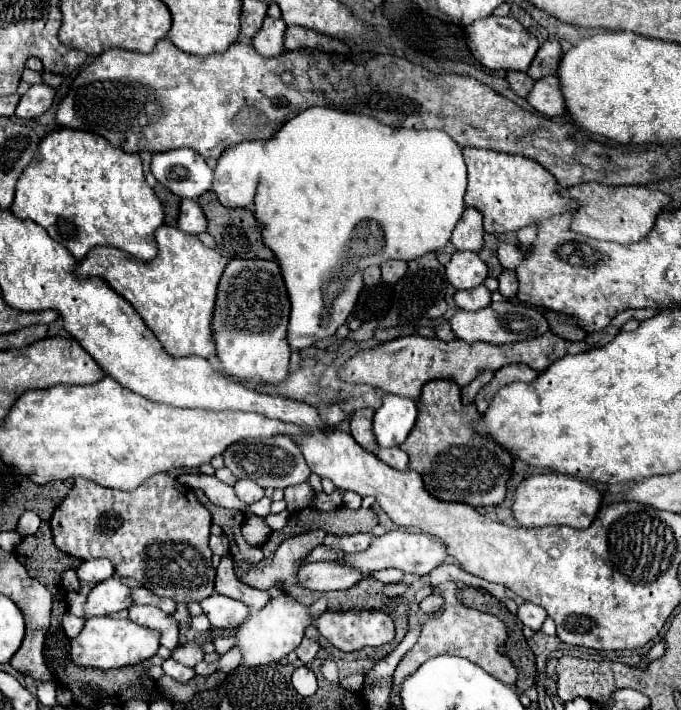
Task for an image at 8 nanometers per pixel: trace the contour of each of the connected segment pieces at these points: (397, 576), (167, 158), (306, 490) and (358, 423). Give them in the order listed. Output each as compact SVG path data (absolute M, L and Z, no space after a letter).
M377 570L371 574L375 580L383 582L383 584L391 584L391 582L401 582L403 580L403 572L399 570Z
M179 148L153 154L151 174L179 198L195 200L205 194L213 182L213 170L191 148Z
M309 482L285 488L285 502L287 502L287 510L289 512L307 508L311 500L313 500L313 488L311 488Z
M361 408L355 410L351 416L351 436L357 440L359 446L363 446L369 452L375 452L375 436L371 430L373 422L373 410L371 408Z

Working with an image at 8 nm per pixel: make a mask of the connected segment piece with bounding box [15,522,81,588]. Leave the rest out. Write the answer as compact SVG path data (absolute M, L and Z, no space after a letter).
M41 522L41 528L37 530L37 534L25 536L21 540L21 544L15 548L15 556L19 558L19 562L23 562L23 566L31 574L31 578L35 578L43 584L55 582L55 588L59 584L57 582L59 574L65 568L77 568L81 564L79 558L63 554L53 544L49 522Z

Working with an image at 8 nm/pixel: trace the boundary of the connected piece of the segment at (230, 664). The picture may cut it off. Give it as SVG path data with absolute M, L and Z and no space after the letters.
M235 646L235 648L231 648L227 654L223 654L221 656L221 660L219 660L219 670L223 670L223 672L231 672L231 670L235 670L237 666L239 666L239 662L241 662L241 650Z

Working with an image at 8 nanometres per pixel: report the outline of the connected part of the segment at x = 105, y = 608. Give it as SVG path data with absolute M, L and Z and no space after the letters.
M109 578L99 582L87 596L85 602L85 618L91 616L109 616L123 608L129 608L131 602L131 588L123 584L119 578Z

